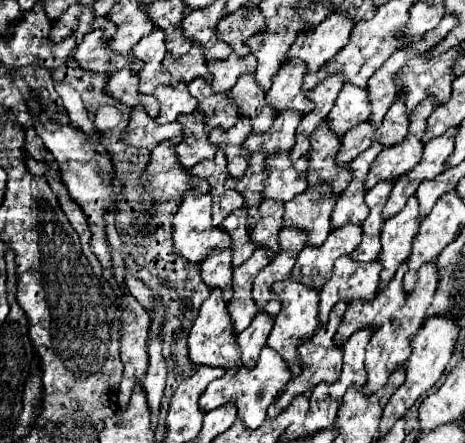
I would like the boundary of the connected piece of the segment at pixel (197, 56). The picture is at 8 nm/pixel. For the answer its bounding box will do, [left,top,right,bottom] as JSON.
[163,45,211,83]

